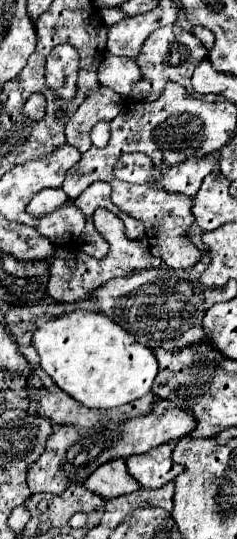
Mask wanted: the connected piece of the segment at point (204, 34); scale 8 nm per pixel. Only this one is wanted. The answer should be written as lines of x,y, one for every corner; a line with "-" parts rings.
191,26
191,34
193,36
197,36
209,50
213,48
213,42
215,42
215,38
213,38
213,34
211,34
211,30
209,28
205,28
205,26

